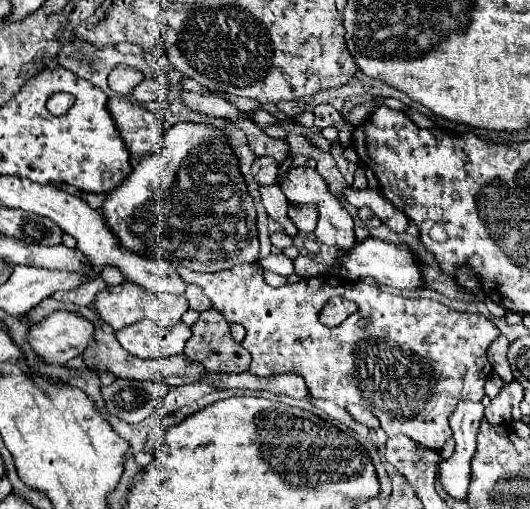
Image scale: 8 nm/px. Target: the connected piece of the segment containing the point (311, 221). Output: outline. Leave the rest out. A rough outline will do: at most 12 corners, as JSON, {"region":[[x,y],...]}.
{"region":[[289,204],[291,222],[299,232],[313,232],[317,204]]}

